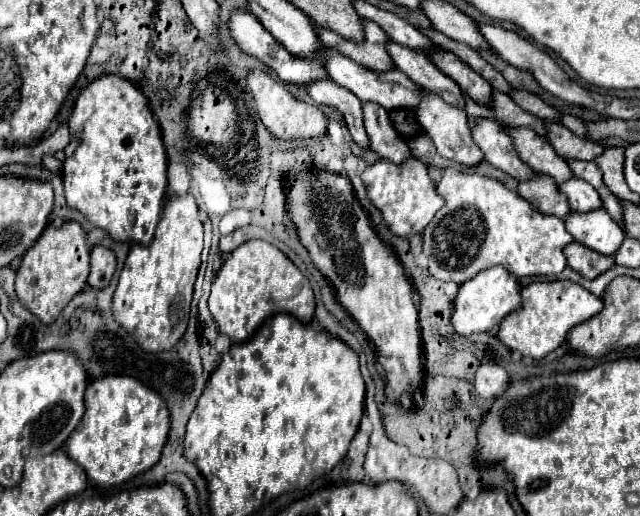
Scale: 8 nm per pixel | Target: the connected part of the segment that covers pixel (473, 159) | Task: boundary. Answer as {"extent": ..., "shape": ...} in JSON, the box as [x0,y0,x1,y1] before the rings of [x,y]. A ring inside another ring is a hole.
{"extent":[416,93,484,169],"shape":[[[424,93],[422,103],[416,107],[416,117],[418,117],[420,125],[424,127],[424,131],[432,137],[432,141],[442,157],[446,157],[454,163],[466,165],[468,169],[472,169],[484,161],[482,151],[478,149],[478,145],[474,145],[474,141],[470,137],[470,127],[466,121],[466,113],[462,109],[446,105],[436,93]]]}

